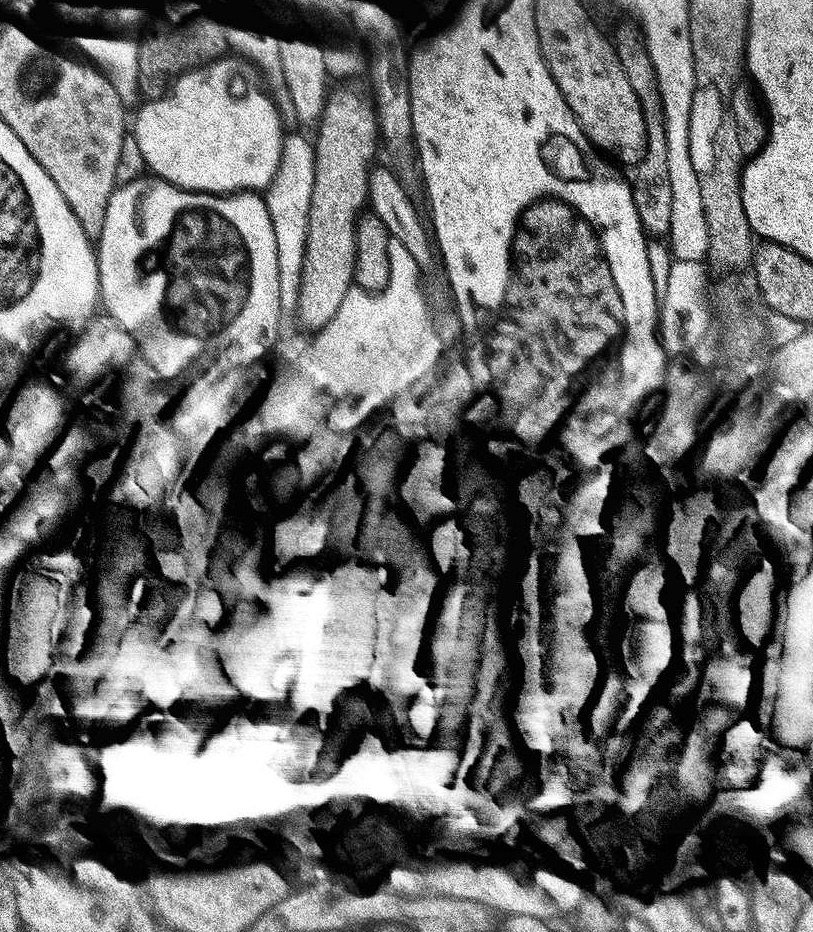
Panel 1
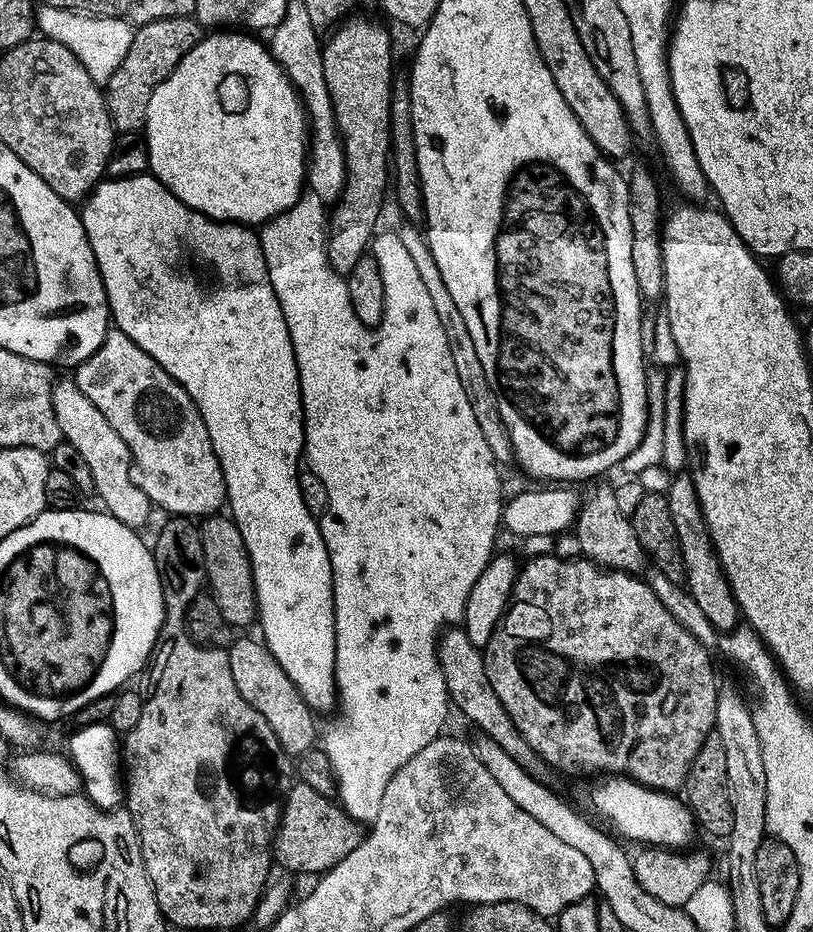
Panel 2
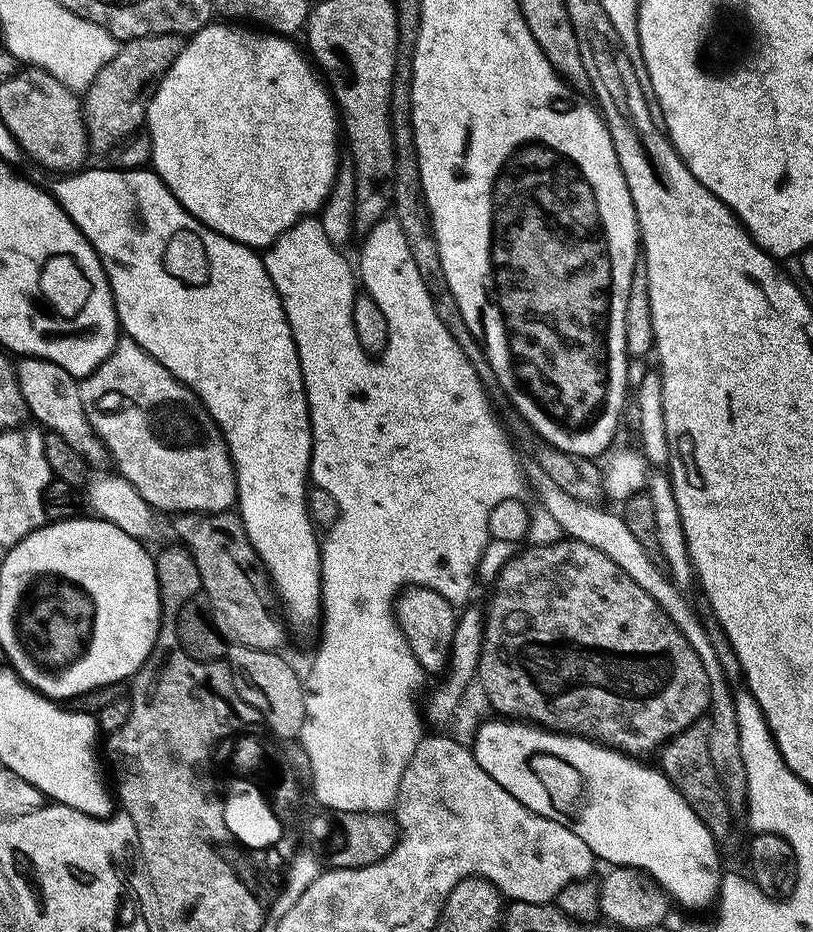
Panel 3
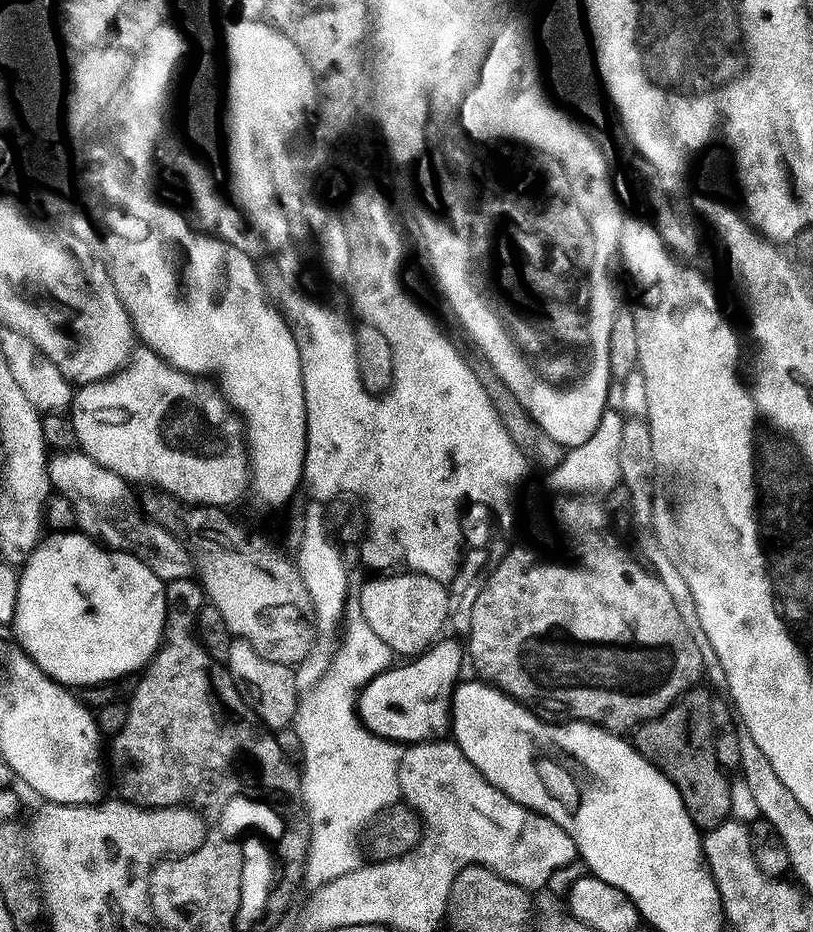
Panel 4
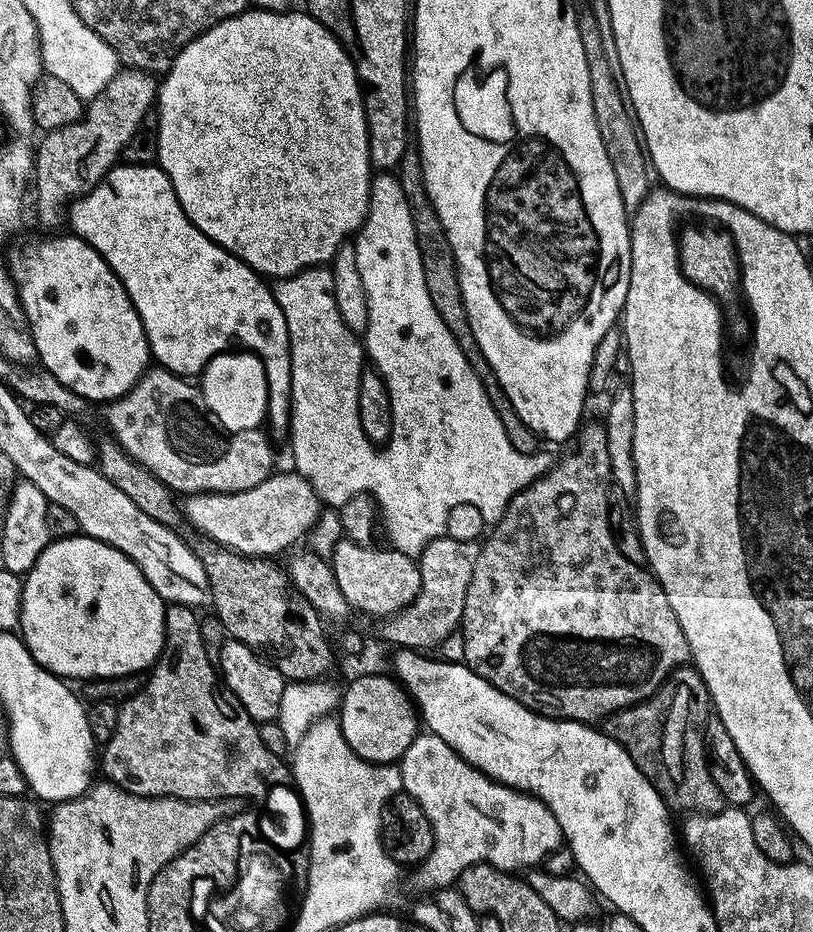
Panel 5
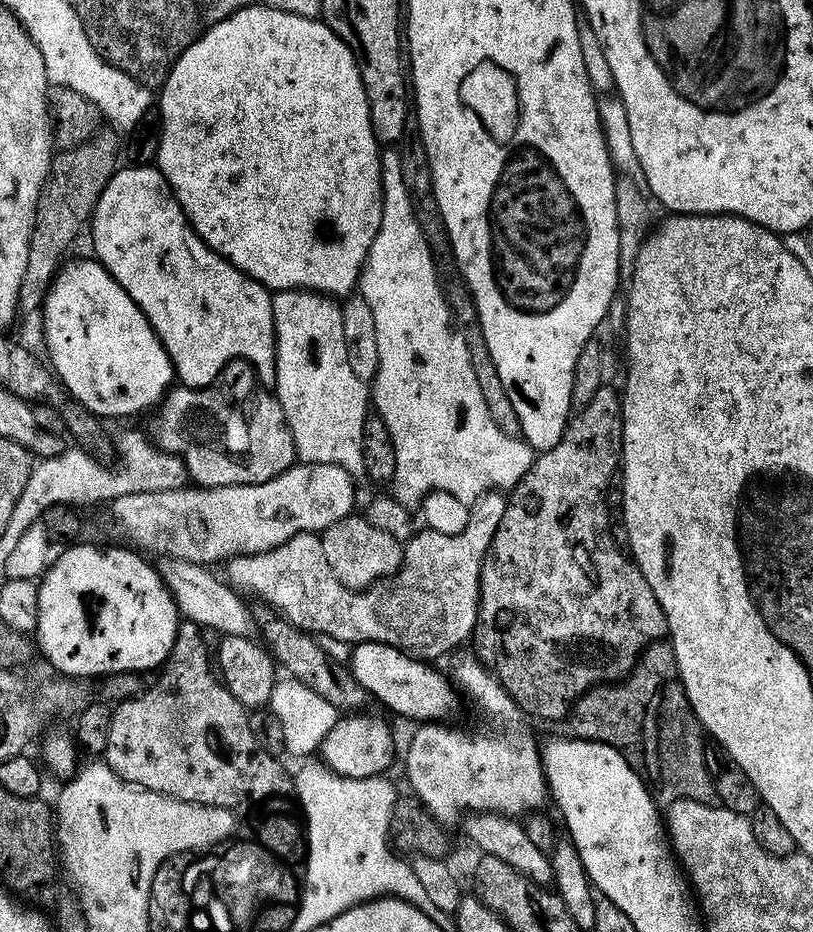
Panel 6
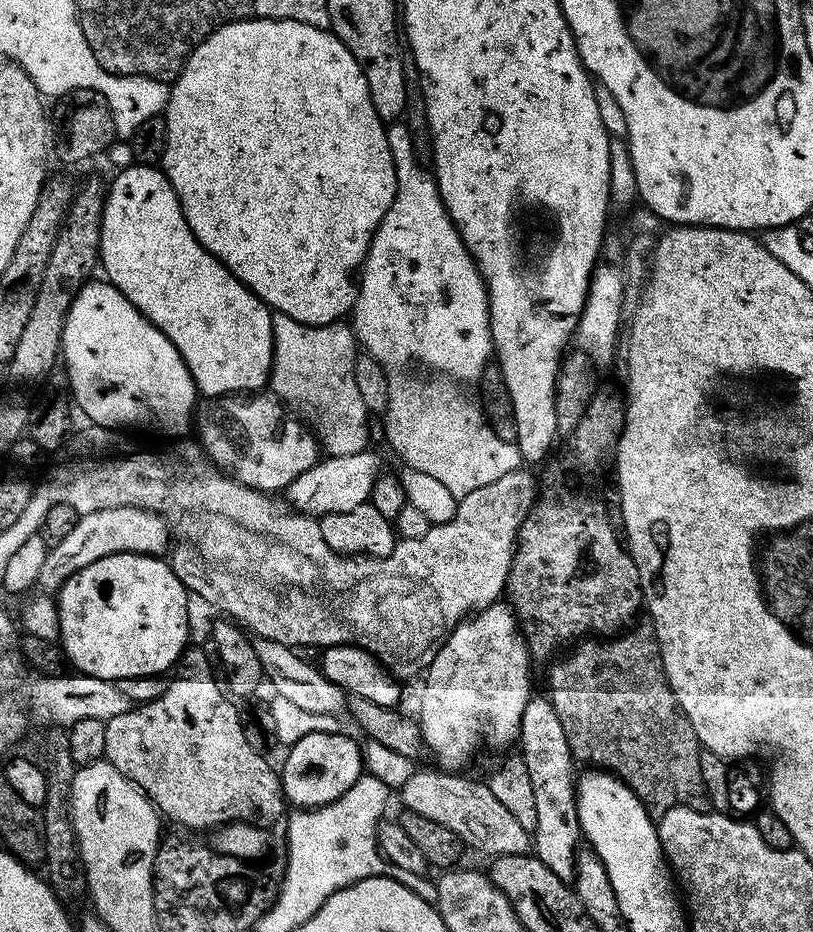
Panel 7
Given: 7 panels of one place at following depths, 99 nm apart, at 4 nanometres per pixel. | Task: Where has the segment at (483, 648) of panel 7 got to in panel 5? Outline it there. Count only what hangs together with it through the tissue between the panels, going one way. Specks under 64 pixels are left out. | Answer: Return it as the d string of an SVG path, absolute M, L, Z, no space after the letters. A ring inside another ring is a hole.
M431 734L417 735L406 754L400 757L398 767L404 783L403 791L411 794L418 806L422 806L434 830L434 846L415 869L416 884L420 888L439 890L451 887L459 881L466 868L475 864L489 864L513 874L519 873L519 868L532 870L543 865L544 859L564 844L558 818L554 818L552 811L538 797L491 780L485 772L479 772L474 766L467 764L456 751L446 746L446 742L442 742L442 738Z

